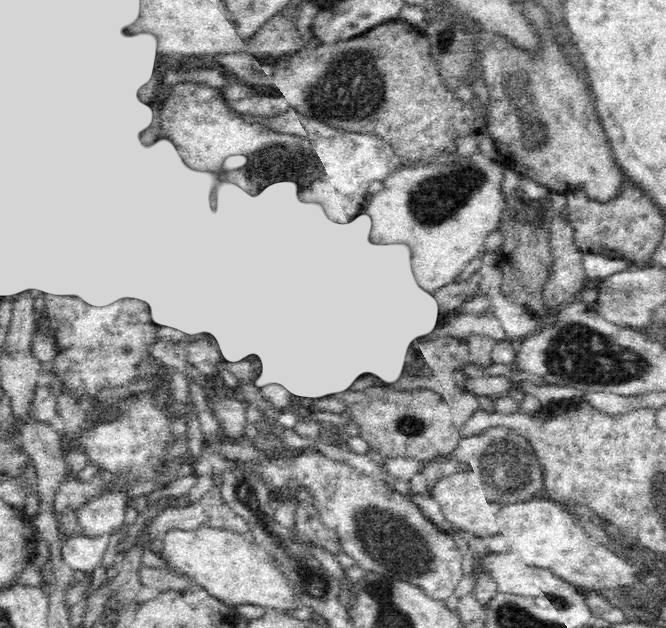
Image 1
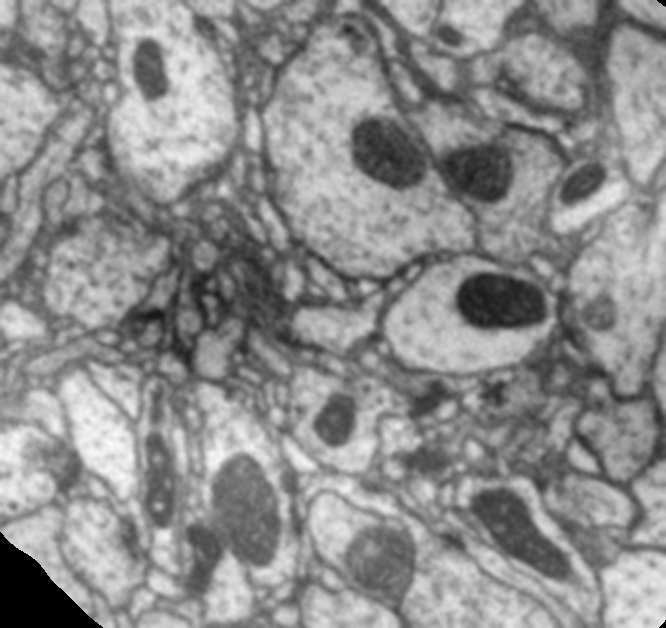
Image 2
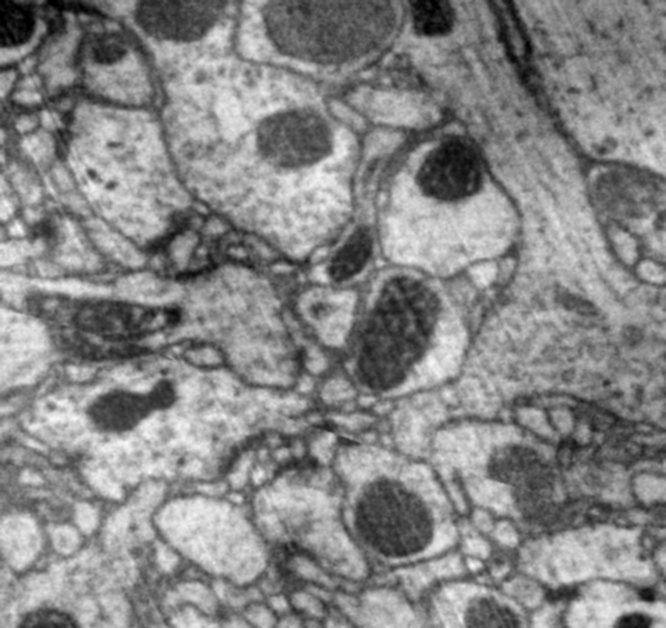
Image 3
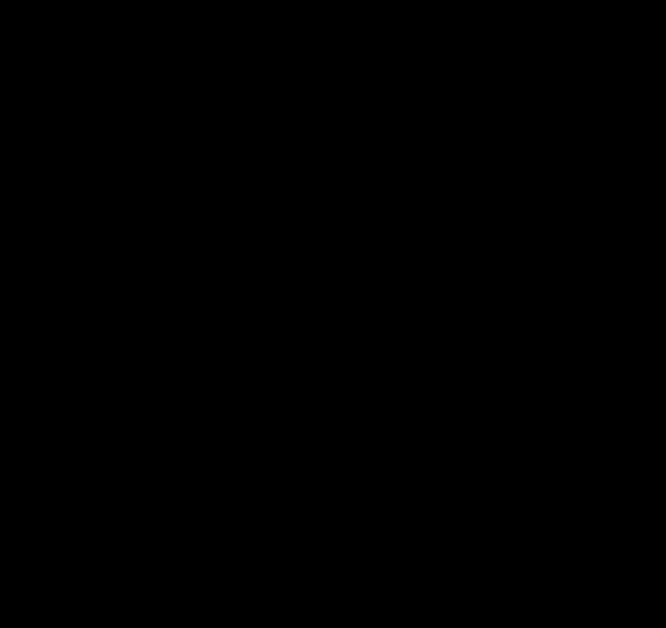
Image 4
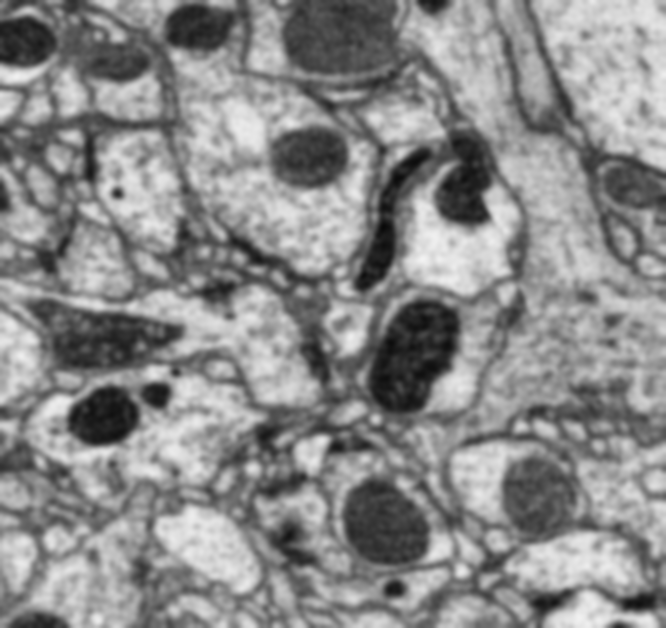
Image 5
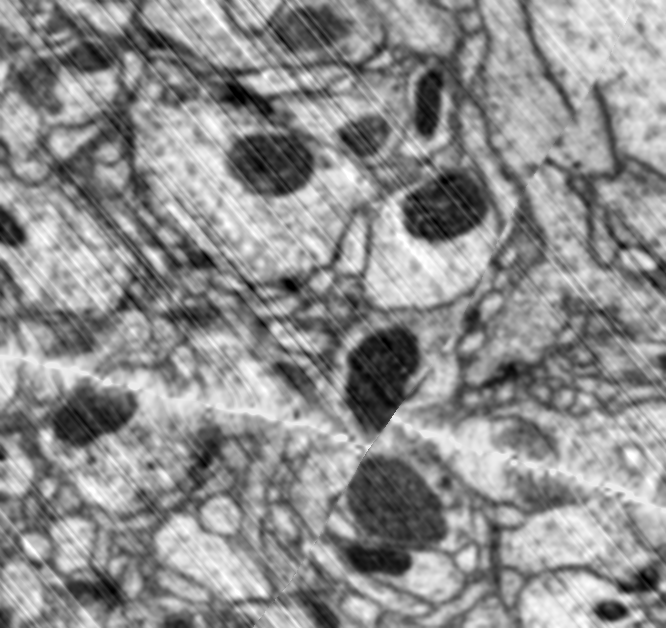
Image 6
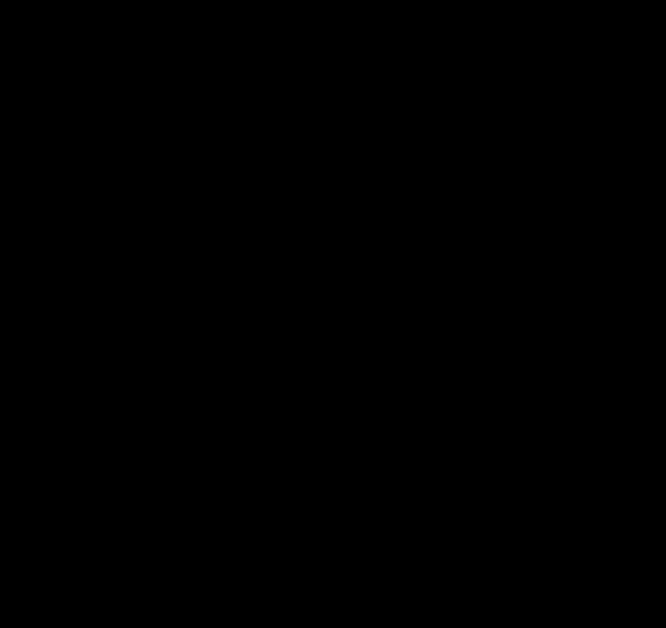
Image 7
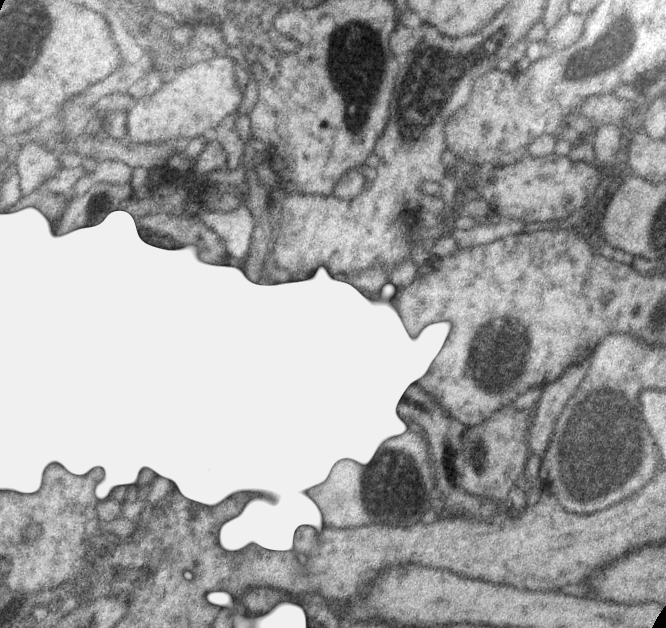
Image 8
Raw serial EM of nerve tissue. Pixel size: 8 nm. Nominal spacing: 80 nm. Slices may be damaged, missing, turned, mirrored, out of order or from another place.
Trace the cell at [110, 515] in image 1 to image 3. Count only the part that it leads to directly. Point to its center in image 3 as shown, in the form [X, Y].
[66, 540]

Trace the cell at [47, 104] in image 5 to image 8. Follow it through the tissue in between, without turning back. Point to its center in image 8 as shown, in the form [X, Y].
[657, 124]

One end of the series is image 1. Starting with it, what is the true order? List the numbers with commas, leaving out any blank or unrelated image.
1, 2, 6, 8, 5, 3

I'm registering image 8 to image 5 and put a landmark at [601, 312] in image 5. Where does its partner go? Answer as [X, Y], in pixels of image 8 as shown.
[206, 558]

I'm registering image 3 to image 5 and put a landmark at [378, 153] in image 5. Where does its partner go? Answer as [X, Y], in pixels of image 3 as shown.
[358, 137]

